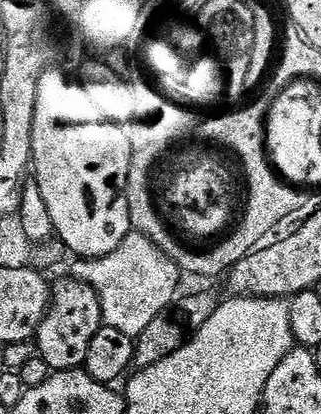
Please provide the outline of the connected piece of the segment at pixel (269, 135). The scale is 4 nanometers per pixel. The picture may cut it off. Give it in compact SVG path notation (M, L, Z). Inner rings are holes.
M138 68L131 69L129 74L132 96L136 96L136 121L129 127L132 140L132 164L126 185L131 227L148 240L155 242L187 275L199 274L202 278L214 278L217 274L225 275L238 261L244 260L259 248L263 241L261 238L270 229L273 231L289 213L302 210L304 206L301 196L298 195L301 193L293 185L284 181L280 167L277 165L274 124L277 101L271 97L266 102L266 111L263 114L260 107L250 106L239 114L226 114L223 118L197 118L190 111L193 109L171 100L157 89L154 91L146 83L147 75L143 74L138 71ZM194 137L203 138L206 142L215 142L218 146L227 146L232 150L242 161L242 166L246 169L246 182L250 185L250 203L246 206L246 215L242 218L242 224L235 225L221 241L214 244L219 246L211 245L206 248L211 250L206 250L203 254L198 250L189 250L188 247L181 246L177 242L179 239L175 231L168 225L163 211L162 214L158 211L158 206L154 203L154 194L150 191L150 173L153 172L158 157L168 153L181 138ZM270 206L274 206L274 214L270 214Z

